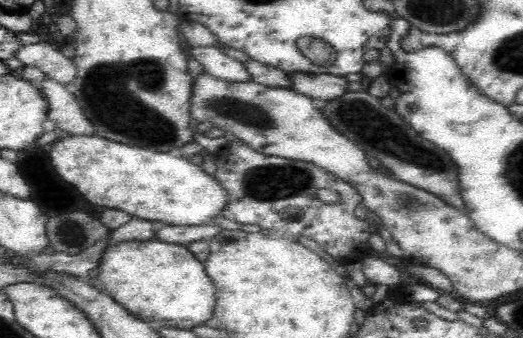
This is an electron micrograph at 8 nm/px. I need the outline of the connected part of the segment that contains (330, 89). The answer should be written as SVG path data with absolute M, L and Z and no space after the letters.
M287 73L293 87L291 89L313 98L316 102L327 102L341 97L347 92L347 78L331 74Z

